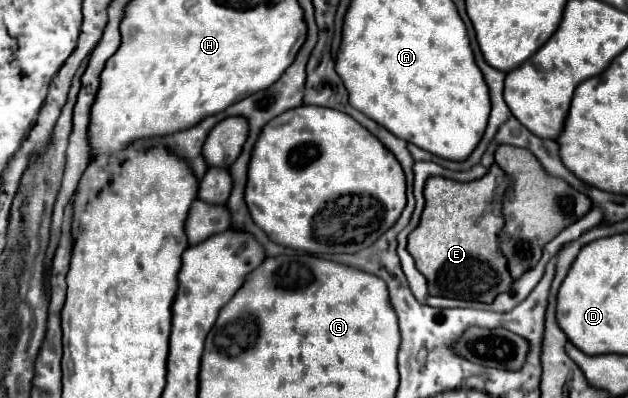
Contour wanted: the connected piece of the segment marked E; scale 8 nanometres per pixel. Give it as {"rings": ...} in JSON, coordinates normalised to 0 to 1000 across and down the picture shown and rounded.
{"rings":[[[791,412],[753,457],[725,457],[702,442],[677,457],[677,528],[667,568],[651,588],[648,628],[661,648],[664,678],[680,698],[683,739],[785,759],[791,739],[811,729],[817,698],[791,618],[791,583],[801,568],[798,503],[807,462],[807,437]]]}

